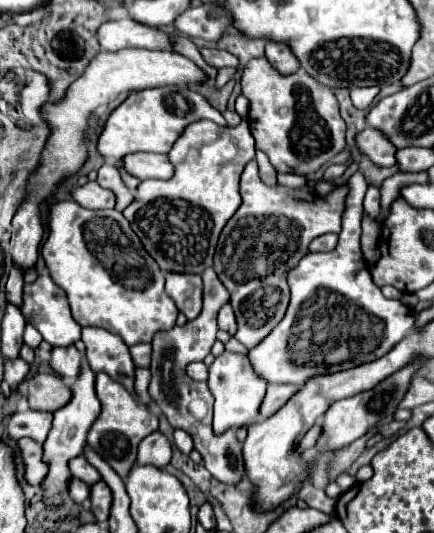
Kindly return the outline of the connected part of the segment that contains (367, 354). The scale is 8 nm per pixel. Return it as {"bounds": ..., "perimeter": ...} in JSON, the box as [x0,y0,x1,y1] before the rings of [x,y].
{"bounds":[249,171,415,387],"perimeter":[[[357,171],[345,197],[343,229],[339,243],[327,253],[307,253],[301,263],[289,271],[291,301],[283,321],[249,351],[253,369],[269,383],[291,383],[301,387],[309,377],[335,373],[375,361],[393,349],[409,331],[415,329],[413,311],[393,299],[385,299],[373,283],[367,261],[361,253],[361,215],[367,191],[365,177]]]}

